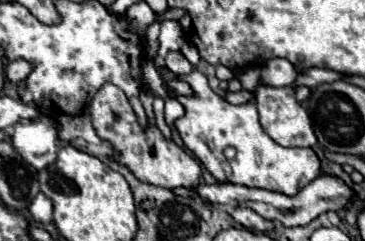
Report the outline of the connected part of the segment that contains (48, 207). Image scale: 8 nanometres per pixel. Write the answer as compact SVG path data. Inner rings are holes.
M38 193L34 203L30 205L30 215L38 223L50 223L52 221L52 203L50 203L50 199L46 199L46 195Z

